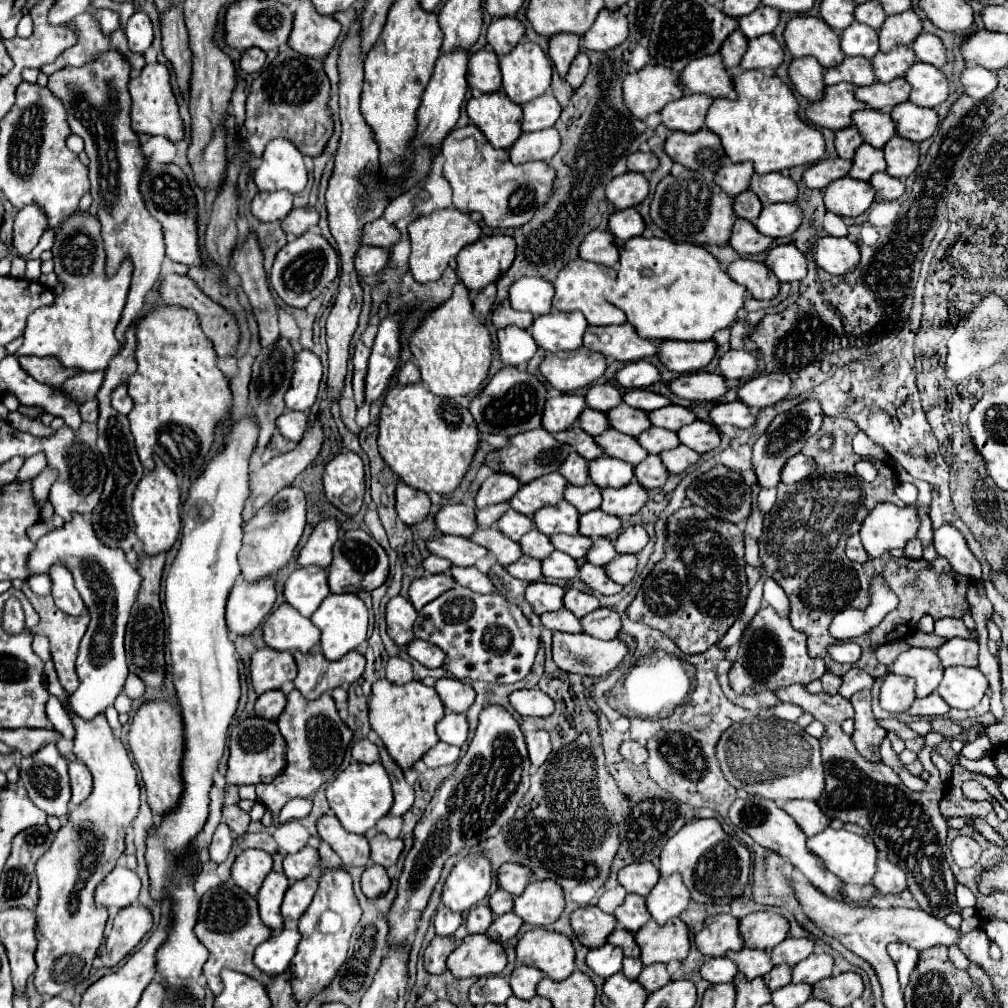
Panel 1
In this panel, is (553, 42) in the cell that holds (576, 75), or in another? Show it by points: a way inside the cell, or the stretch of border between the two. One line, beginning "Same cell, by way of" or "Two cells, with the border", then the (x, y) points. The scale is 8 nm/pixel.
Two cells, with the border (565, 78), (567, 77), (568, 69), (571, 65), (572, 59), (575, 59), (575, 56), (577, 56), (577, 54), (581, 52)

